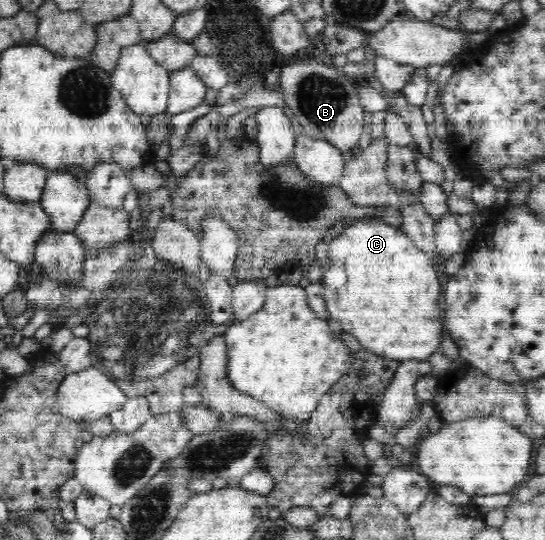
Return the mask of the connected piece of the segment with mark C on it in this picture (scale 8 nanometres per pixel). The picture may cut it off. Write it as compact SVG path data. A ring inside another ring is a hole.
M358 221L346 226L343 232L328 242L328 246L328 257L323 262L326 269L337 262L343 262L349 278L347 288L339 292L323 284L326 310L333 320L341 324L344 332L355 336L367 350L377 350L373 352L377 356L400 362L427 361L437 348L440 350L441 338L443 338L443 328L441 328L443 324L439 310L441 284L431 255L418 249L406 232L380 221Z

